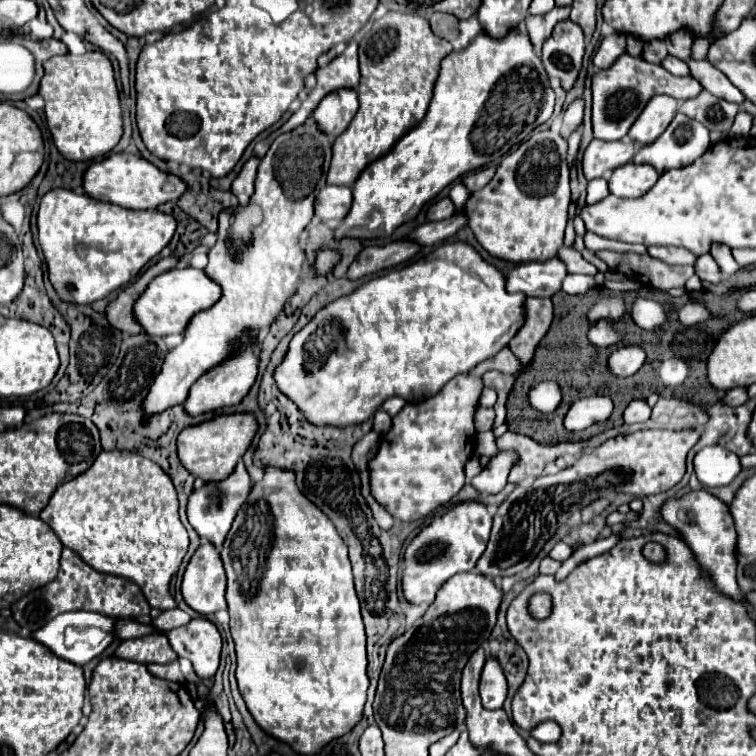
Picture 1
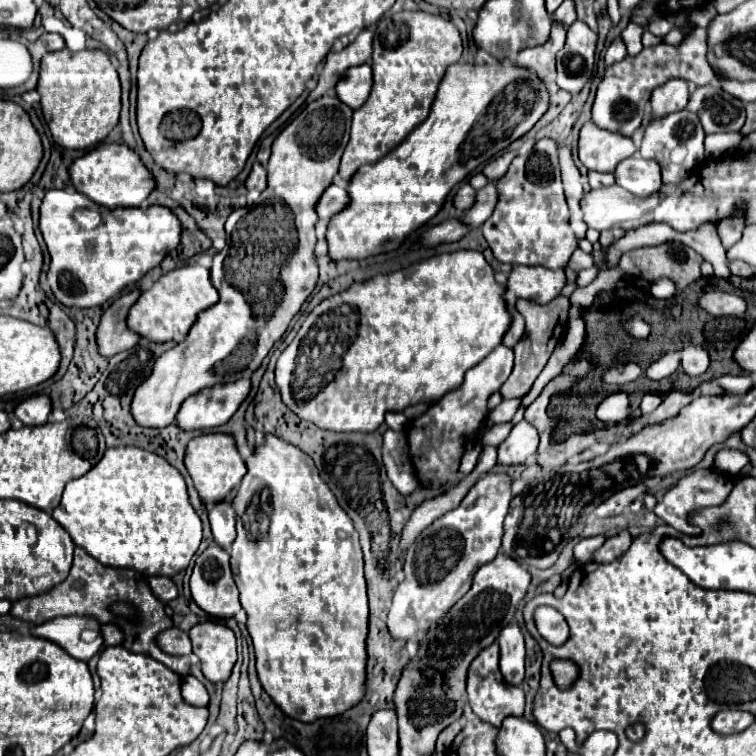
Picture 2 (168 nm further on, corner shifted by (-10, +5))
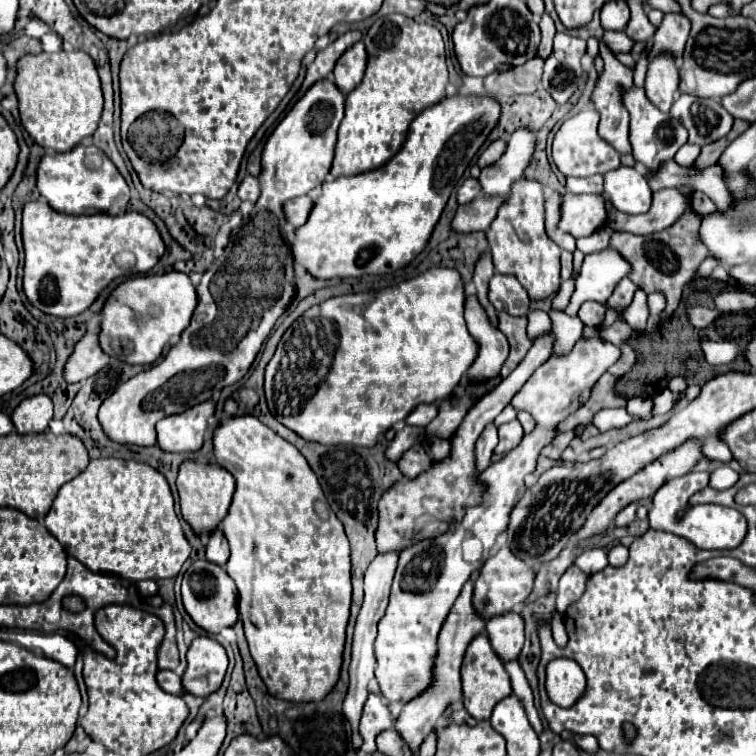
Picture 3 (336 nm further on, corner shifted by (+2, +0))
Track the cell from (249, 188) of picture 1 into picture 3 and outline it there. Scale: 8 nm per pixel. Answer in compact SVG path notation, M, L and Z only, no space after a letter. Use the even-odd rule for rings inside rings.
M246 175L246 177L242 179L240 187L238 187L238 197L240 197L242 201L252 201L252 203L256 203L258 195L260 195L258 179L252 177L252 175Z

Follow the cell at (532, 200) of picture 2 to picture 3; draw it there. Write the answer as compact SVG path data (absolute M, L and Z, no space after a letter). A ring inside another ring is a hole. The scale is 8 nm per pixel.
M516 181L504 205L486 231L494 267L498 273L514 275L530 299L544 299L560 287L560 247L544 231L544 191L540 181Z

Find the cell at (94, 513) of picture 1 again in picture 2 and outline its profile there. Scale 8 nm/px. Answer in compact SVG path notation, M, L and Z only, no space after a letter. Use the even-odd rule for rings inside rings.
M108 448L88 474L66 484L62 502L52 516L72 536L76 546L88 550L104 566L132 568L146 576L172 578L182 568L188 568L202 540L202 522L188 502L184 478L164 458L142 448Z

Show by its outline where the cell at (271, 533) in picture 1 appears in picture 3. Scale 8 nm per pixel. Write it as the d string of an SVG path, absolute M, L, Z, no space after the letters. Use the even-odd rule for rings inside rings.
M236 415L222 423L214 431L214 455L216 463L230 471L236 479L236 491L228 509L228 515L222 519L222 531L230 543L230 559L226 563L226 573L232 577L238 589L238 613L244 625L244 635L250 647L250 655L256 663L258 675L262 677L266 689L270 695L278 699L286 699L292 703L310 703L310 701L322 701L338 683L340 679L340 667L342 667L342 655L344 655L344 643L346 643L346 625L350 617L350 599L352 597L351 584L351 556L350 543L344 533L342 523L338 521L336 513L330 509L320 483L314 475L314 471L308 467L302 453L282 437L278 437L272 429L268 429L264 423L260 423L254 415Z

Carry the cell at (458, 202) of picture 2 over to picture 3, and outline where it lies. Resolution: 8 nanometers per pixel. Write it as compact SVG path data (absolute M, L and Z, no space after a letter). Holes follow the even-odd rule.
M466 179L464 183L462 183L462 187L458 189L458 195L456 195L456 199L458 199L458 205L464 205L464 203L470 203L474 197L478 197L480 195L480 185L478 185L478 181L476 179Z

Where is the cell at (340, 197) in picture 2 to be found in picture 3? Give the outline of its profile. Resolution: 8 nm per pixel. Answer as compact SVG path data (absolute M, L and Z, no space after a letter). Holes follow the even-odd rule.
M308 195L296 197L296 199L288 201L288 203L284 205L284 213L286 213L286 217L288 217L288 223L290 223L292 227L302 227L302 225L308 221L308 215L310 215L312 207L314 207L314 201L312 201Z

